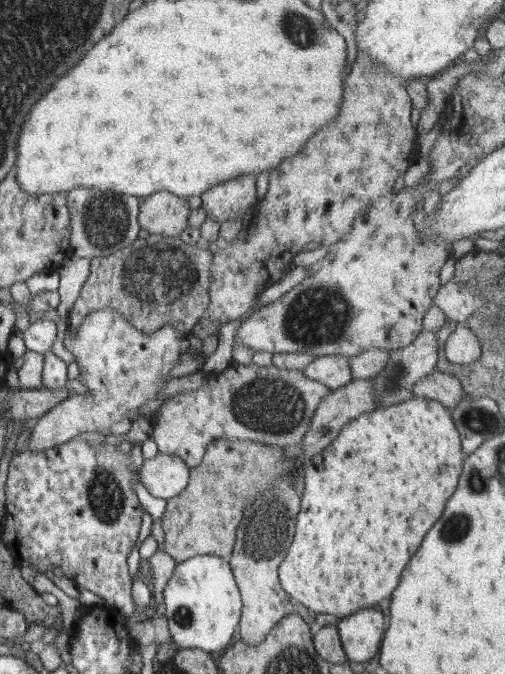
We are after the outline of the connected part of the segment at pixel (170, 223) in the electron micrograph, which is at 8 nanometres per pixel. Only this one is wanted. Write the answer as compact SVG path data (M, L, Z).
M156 192L141 198L138 222L152 235L180 237L188 227L193 201L168 192Z

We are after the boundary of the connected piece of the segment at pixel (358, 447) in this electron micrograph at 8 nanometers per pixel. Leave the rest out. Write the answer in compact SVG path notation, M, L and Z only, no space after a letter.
M414 397L401 401L397 405L376 408L373 411L362 413L358 418L351 420L342 427L336 439L322 449L318 454L300 467L296 468L296 473L290 477L294 484L294 491L304 494L302 496L302 508L296 518L296 532L294 540L285 554L284 560L278 567L279 581L281 588L290 596L315 613L332 614L339 618L354 614L362 606L374 606L386 598L390 598L390 592L398 586L400 572L412 558L412 554L418 550L422 538L426 532L436 524L436 520L442 516L442 510L446 506L446 500L454 494L458 478L462 474L462 445L460 435L454 424L451 410L443 403L424 397Z

